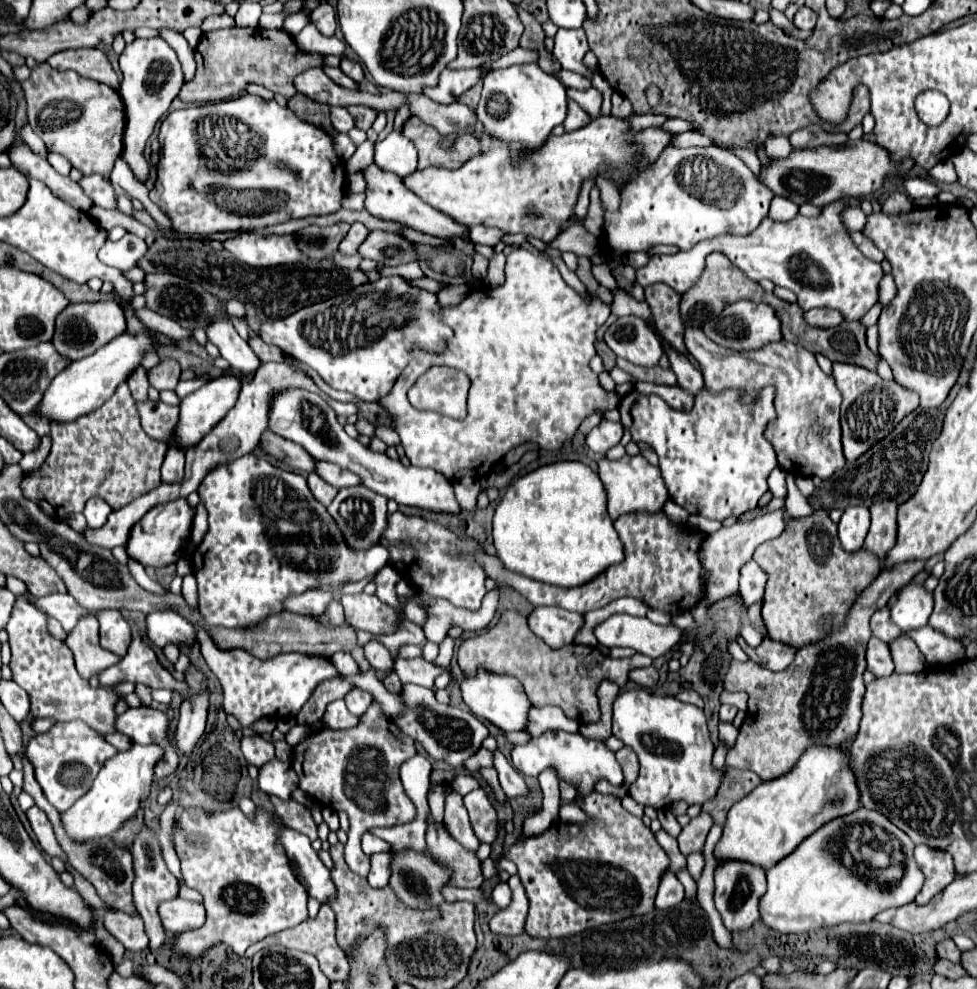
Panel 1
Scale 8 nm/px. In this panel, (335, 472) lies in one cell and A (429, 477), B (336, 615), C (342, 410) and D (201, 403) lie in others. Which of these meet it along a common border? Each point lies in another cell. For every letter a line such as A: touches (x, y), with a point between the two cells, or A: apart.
A: touches (342, 467)
B: apart
C: apart
D: apart

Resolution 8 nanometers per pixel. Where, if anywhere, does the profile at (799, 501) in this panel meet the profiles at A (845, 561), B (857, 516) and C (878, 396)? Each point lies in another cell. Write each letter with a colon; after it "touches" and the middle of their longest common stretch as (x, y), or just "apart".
A: touches (804, 517)
B: apart
C: apart

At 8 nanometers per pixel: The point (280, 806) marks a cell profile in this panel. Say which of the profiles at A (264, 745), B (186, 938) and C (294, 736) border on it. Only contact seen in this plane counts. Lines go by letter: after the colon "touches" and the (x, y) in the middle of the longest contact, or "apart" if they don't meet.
A: apart
B: touches (278, 817)
C: apart

